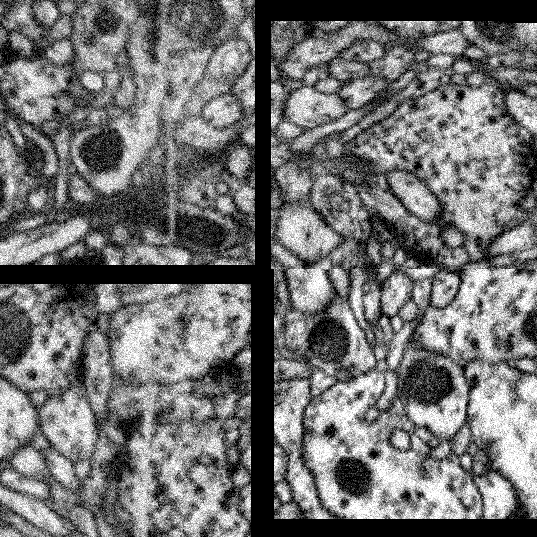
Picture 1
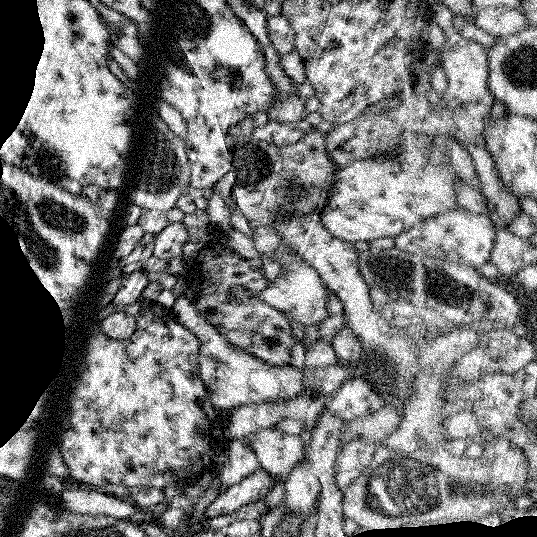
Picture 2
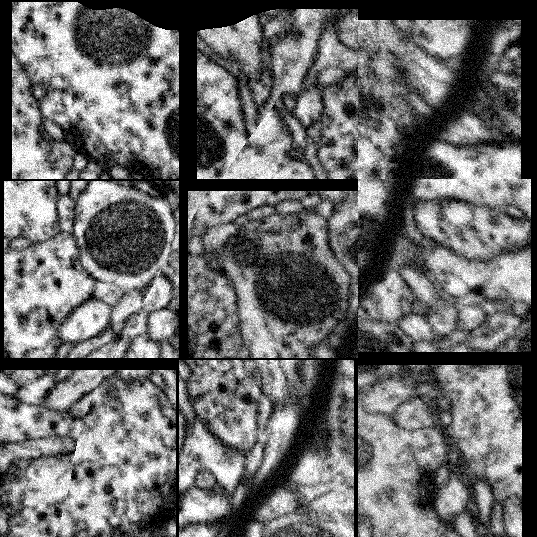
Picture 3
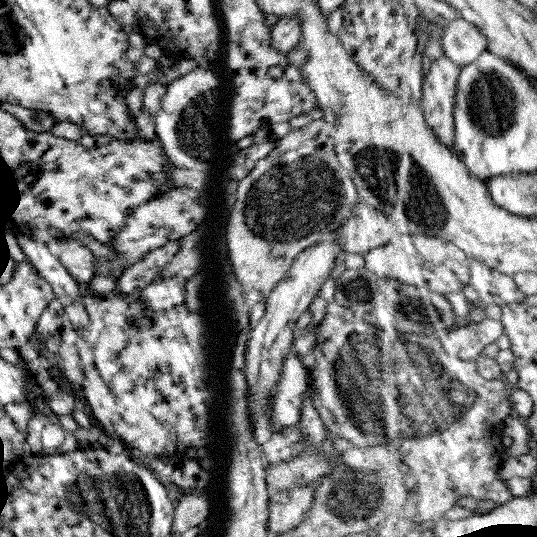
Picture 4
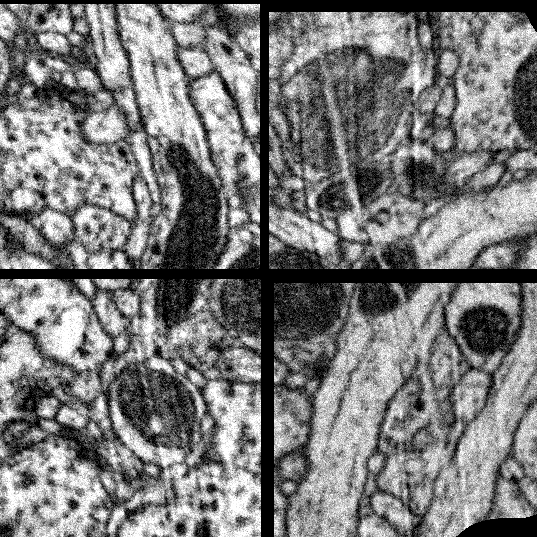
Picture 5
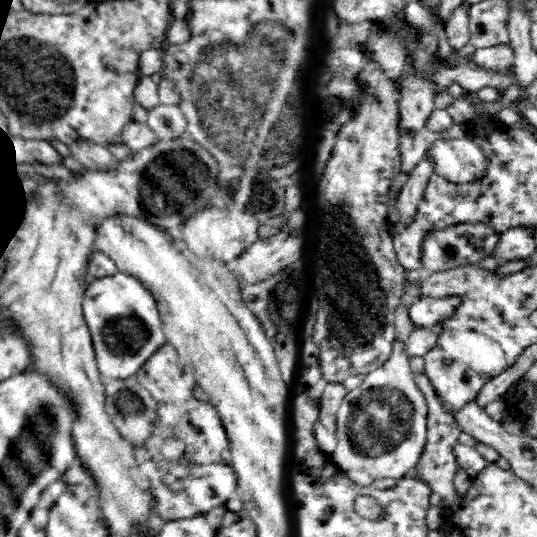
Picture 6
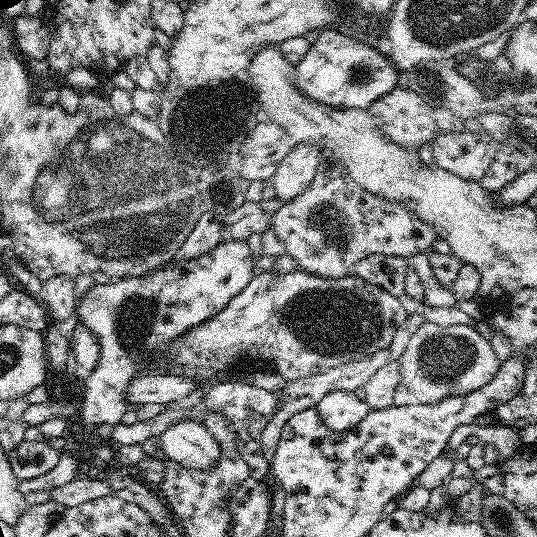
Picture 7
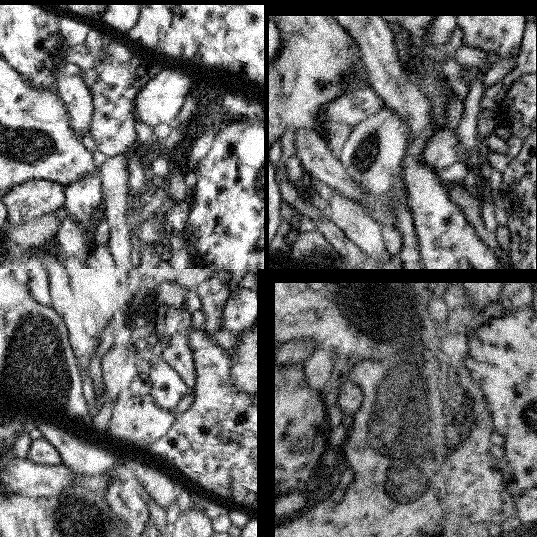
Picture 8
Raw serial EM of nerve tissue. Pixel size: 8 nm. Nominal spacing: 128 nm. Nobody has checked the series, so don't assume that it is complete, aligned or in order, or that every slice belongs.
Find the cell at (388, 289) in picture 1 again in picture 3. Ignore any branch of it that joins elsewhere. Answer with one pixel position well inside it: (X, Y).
(156, 294)

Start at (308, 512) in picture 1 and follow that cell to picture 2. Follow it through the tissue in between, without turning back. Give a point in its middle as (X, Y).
(289, 109)

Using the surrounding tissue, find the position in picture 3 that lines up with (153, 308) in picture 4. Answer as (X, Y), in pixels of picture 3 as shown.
(69, 431)

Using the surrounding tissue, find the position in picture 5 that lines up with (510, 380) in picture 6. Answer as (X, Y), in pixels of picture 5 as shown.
(30, 363)

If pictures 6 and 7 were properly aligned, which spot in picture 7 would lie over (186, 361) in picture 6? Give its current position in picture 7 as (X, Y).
(385, 123)

